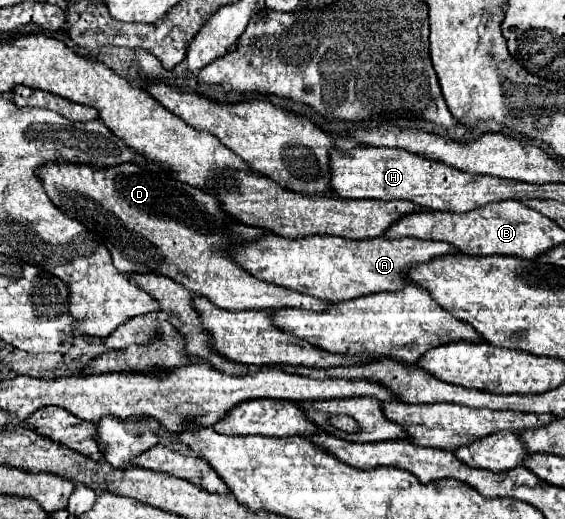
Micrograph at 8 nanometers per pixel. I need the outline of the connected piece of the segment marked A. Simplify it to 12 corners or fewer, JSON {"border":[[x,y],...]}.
{"border":[[264,235],[234,249],[262,281],[332,303],[410,285],[460,253],[426,239]]}

